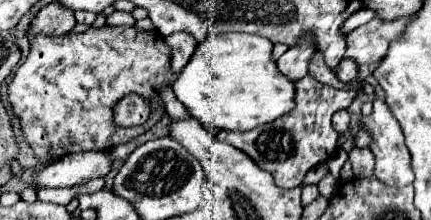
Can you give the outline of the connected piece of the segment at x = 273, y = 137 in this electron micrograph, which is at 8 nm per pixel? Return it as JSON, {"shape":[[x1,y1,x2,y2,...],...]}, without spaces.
{"shape":[[305,76,299,82,295,82,295,104,297,106,289,114,265,126,257,126,255,130,249,130,249,132,221,130,217,138,249,154,257,166,261,166,275,178,277,186,295,188,301,184,301,180,313,166,327,162,337,152,339,134,331,126,331,116,337,110,347,110,355,96,357,96,355,88,337,90,333,86,317,82,311,76]]}

